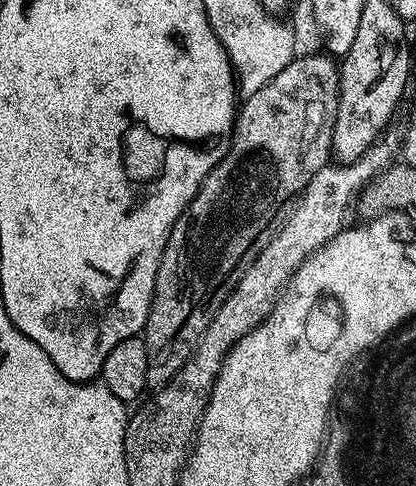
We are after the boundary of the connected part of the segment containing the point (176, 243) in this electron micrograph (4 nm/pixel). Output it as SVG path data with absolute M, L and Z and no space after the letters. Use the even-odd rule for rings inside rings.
M329 54L321 55L295 55L294 61L288 66L284 66L284 70L280 70L280 74L276 74L276 78L272 78L267 84L260 86L260 90L256 90L256 94L247 96L241 101L240 107L236 112L234 133L230 135L230 142L225 154L220 158L218 165L203 178L200 190L194 195L192 202L184 210L184 214L180 214L180 218L172 226L172 234L168 238L168 242L164 246L164 254L160 258L160 266L156 274L156 286L152 294L152 302L150 303L144 329L144 339L146 349L148 350L147 389L157 390L164 387L185 366L190 355L196 350L196 346L200 342L204 330L208 330L208 322L212 322L212 318L218 313L220 306L228 298L230 291L238 285L240 278L244 278L248 266L252 266L252 262L256 262L256 258L264 250L264 246L268 246L268 242L273 238L276 231L274 215L282 207L285 209L291 201L301 196L302 192L308 186L308 182L312 182L312 174L316 174L316 170L325 168L331 159L332 134L336 126L336 110L338 109L338 95L340 94L340 74L338 73L340 64L335 57Z

